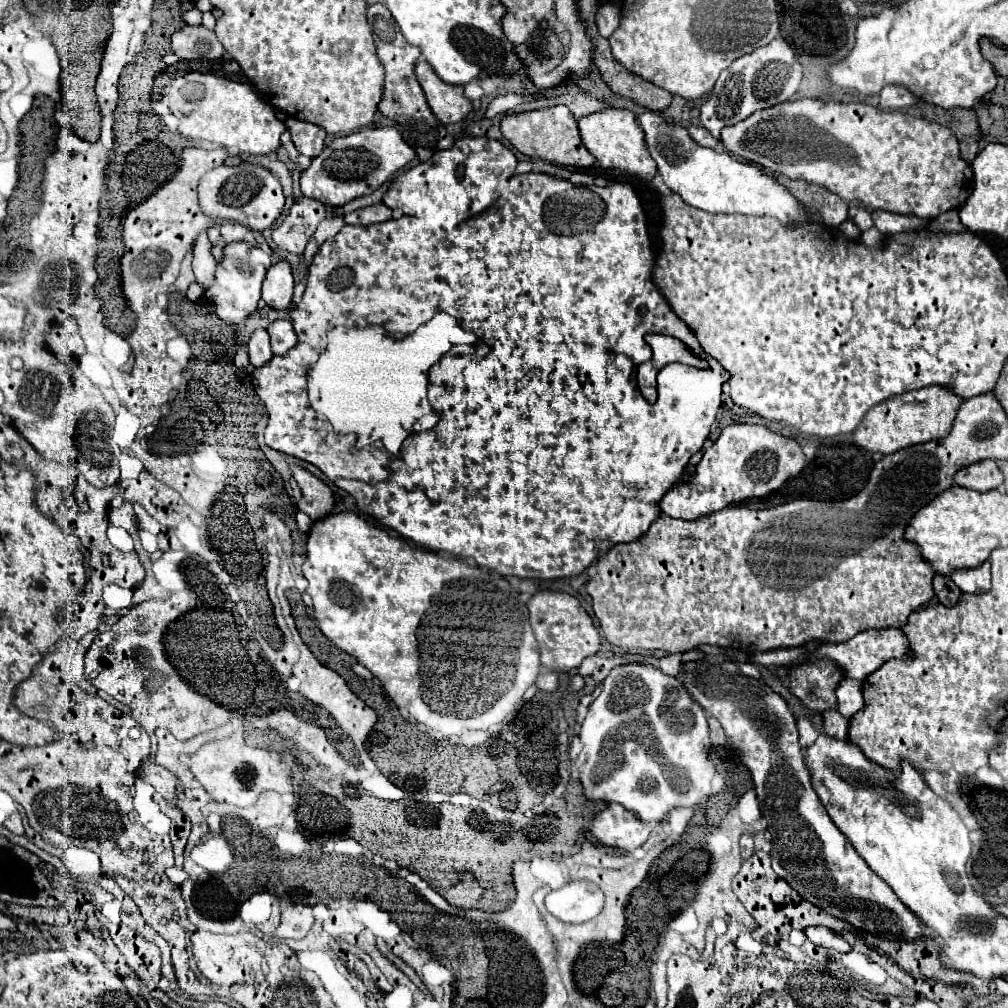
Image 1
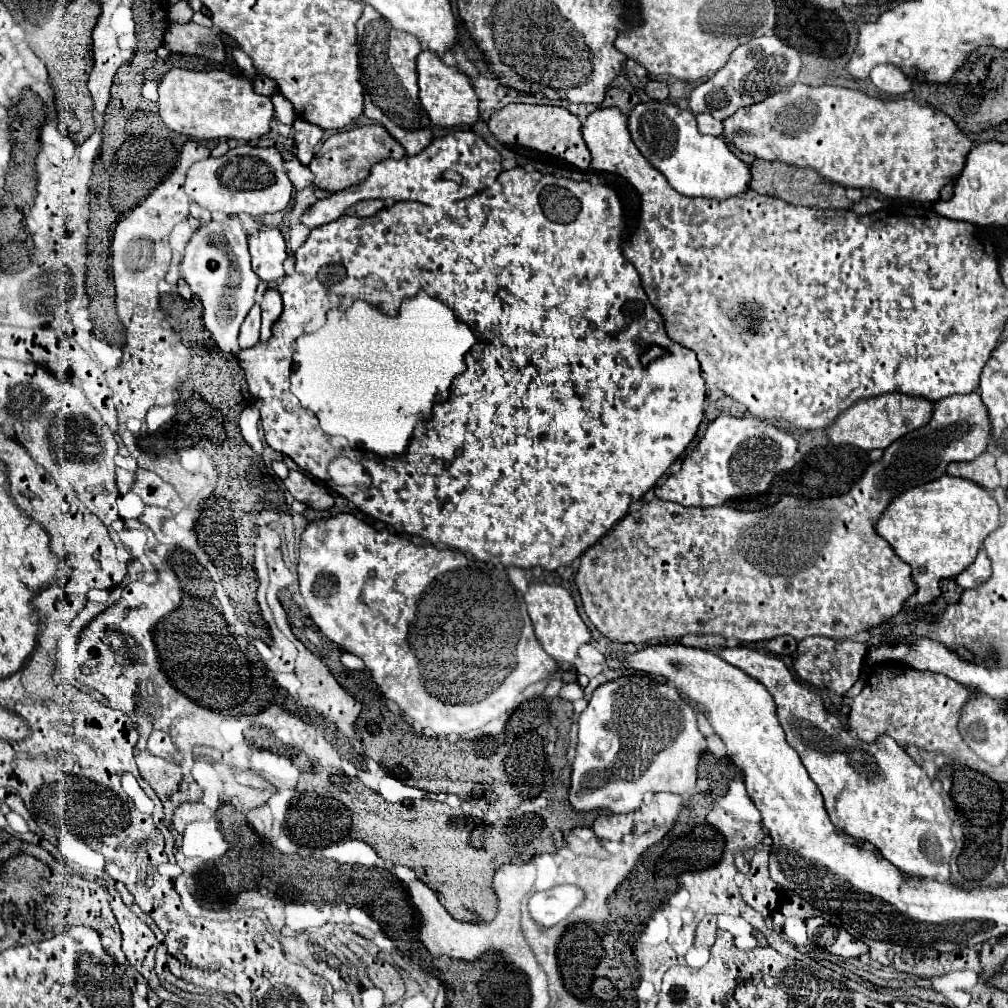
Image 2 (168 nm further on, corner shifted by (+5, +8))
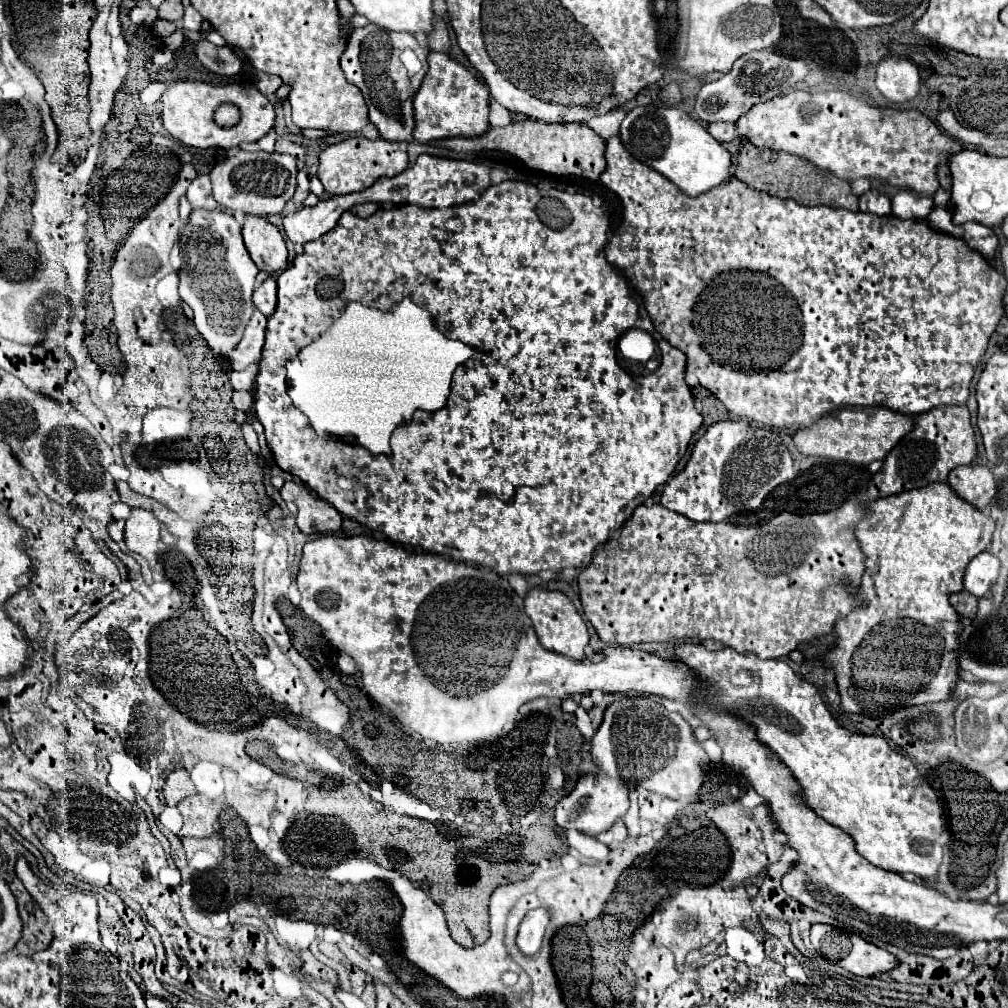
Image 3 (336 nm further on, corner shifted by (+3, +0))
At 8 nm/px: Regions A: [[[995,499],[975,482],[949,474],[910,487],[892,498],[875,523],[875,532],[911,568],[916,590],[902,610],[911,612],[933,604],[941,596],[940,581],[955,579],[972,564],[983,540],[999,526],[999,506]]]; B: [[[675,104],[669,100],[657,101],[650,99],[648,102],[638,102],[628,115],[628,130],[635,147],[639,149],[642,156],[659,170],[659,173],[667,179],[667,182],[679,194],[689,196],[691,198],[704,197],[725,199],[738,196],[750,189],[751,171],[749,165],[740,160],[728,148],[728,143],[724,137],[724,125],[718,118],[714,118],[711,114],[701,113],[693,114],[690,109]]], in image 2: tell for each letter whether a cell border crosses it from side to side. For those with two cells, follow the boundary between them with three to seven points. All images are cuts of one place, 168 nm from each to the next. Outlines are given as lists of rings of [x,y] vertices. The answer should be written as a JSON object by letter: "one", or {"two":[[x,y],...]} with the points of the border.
{"A":"one","B":{"two":[[696,114],[697,127],[703,133],[719,135],[721,137]]}}

